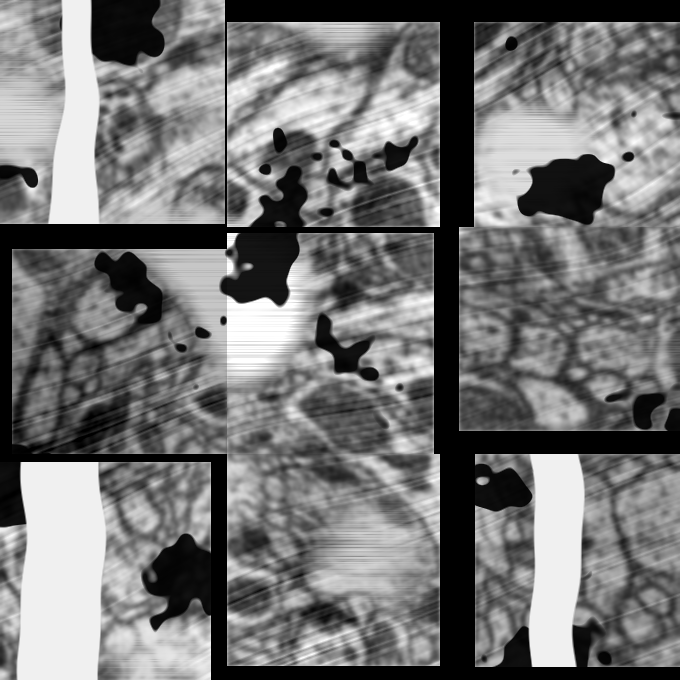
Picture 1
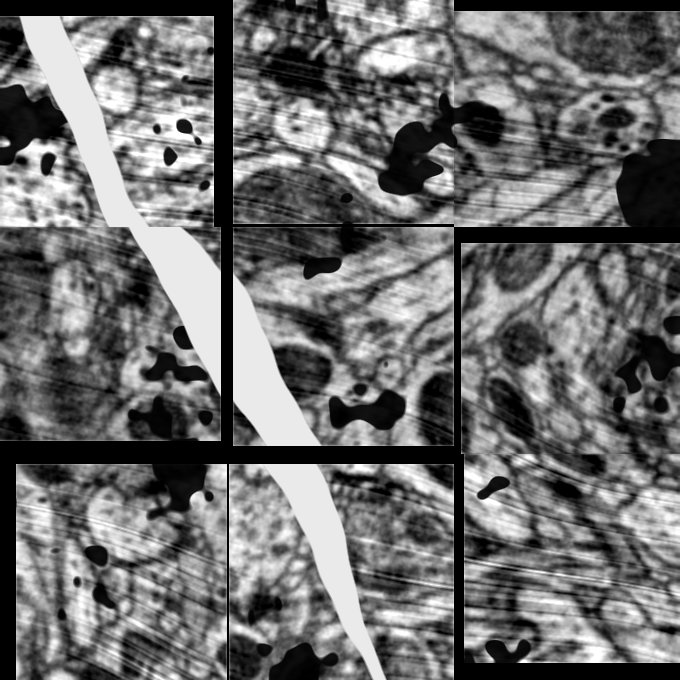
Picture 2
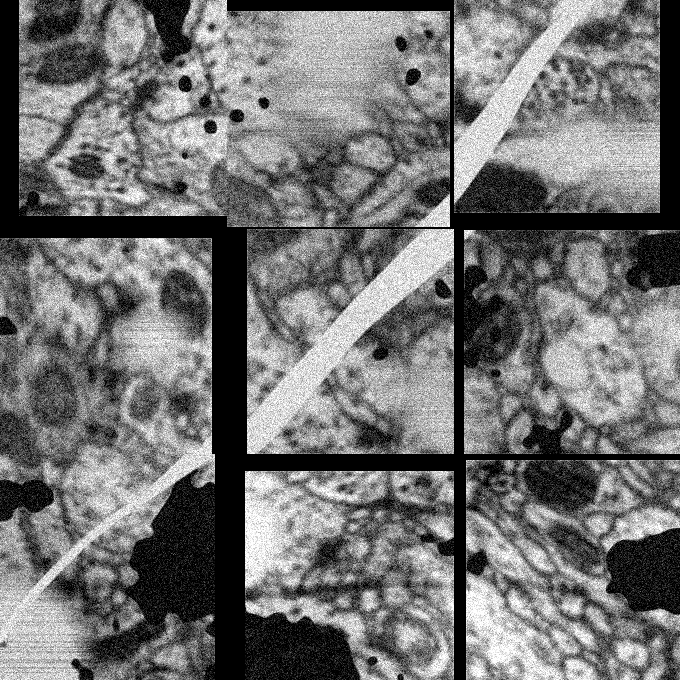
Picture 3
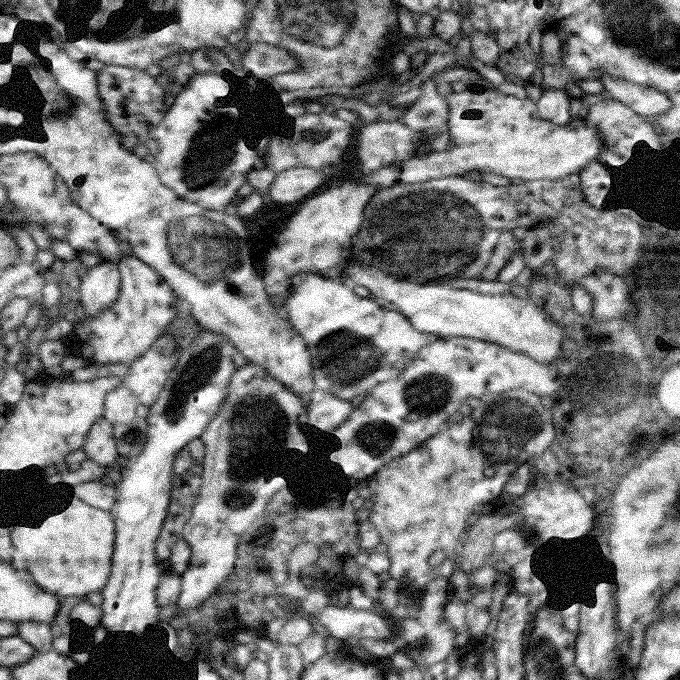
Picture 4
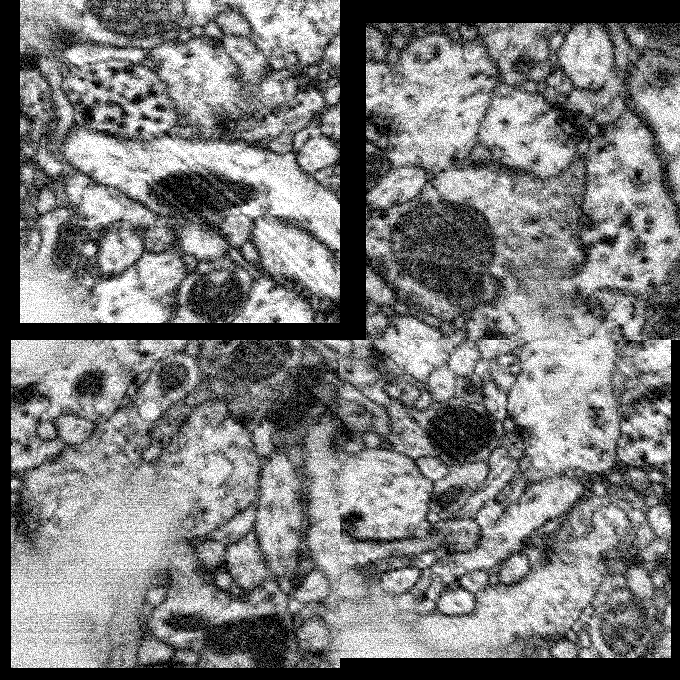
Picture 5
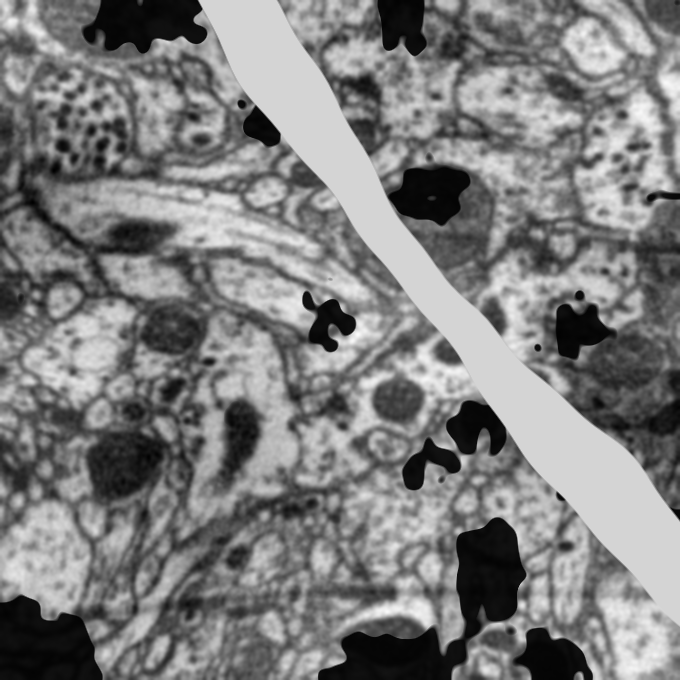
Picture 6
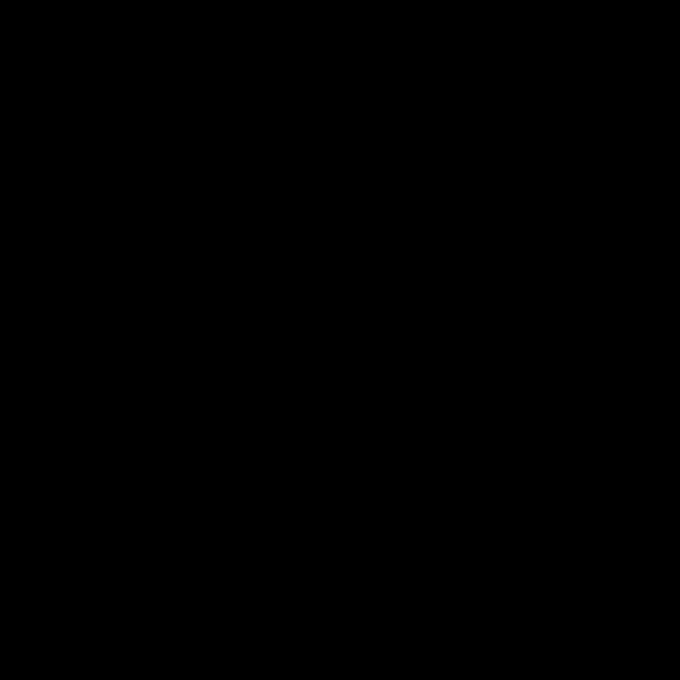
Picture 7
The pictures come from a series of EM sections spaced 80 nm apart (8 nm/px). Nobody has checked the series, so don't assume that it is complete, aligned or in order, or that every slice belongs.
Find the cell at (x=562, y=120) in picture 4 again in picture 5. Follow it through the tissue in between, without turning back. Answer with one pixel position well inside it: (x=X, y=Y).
(x=587, y=54)

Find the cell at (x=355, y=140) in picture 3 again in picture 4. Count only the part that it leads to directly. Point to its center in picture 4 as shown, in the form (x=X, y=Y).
(x=290, y=185)

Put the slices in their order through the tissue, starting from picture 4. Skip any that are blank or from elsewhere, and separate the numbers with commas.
4, 1, 2, 6, 5, 3

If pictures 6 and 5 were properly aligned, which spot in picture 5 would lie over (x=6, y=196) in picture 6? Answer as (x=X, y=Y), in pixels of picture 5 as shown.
(x=62, y=160)

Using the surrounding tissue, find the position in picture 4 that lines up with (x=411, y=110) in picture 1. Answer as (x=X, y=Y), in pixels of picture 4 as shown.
(x=232, y=315)

